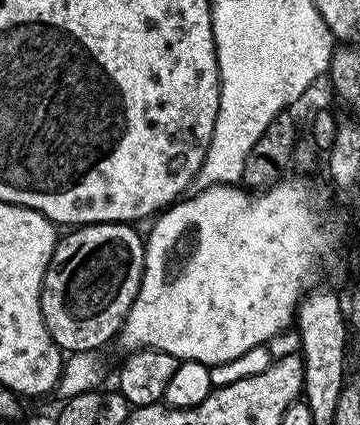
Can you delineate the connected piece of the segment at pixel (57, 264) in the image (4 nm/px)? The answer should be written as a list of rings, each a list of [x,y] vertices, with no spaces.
[[[90,223],[77,226],[61,238],[52,250],[52,260],[40,286],[40,308],[50,337],[61,352],[99,351],[120,334],[120,326],[134,305],[134,297],[144,276],[144,244],[135,226],[127,223]]]

